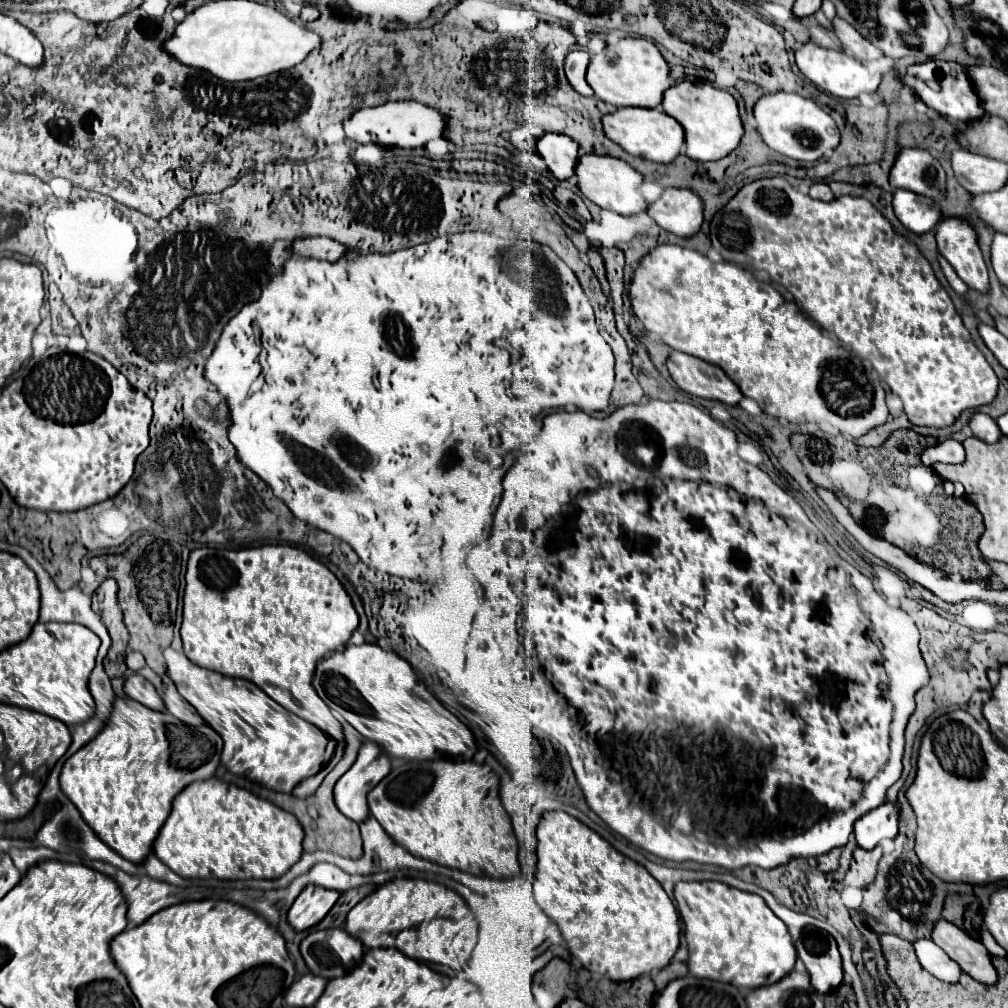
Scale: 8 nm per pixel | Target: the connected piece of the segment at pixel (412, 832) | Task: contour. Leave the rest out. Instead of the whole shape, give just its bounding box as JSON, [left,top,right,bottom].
[370,761,520,877]

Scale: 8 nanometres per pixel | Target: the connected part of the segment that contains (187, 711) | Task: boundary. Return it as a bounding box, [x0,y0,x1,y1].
[162,684,204,727]

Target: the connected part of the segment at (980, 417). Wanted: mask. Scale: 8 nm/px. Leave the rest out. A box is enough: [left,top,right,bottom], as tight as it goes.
[970,413,1002,443]

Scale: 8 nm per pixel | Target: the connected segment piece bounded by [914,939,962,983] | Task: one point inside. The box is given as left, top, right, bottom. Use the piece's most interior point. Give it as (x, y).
(935, 961)

